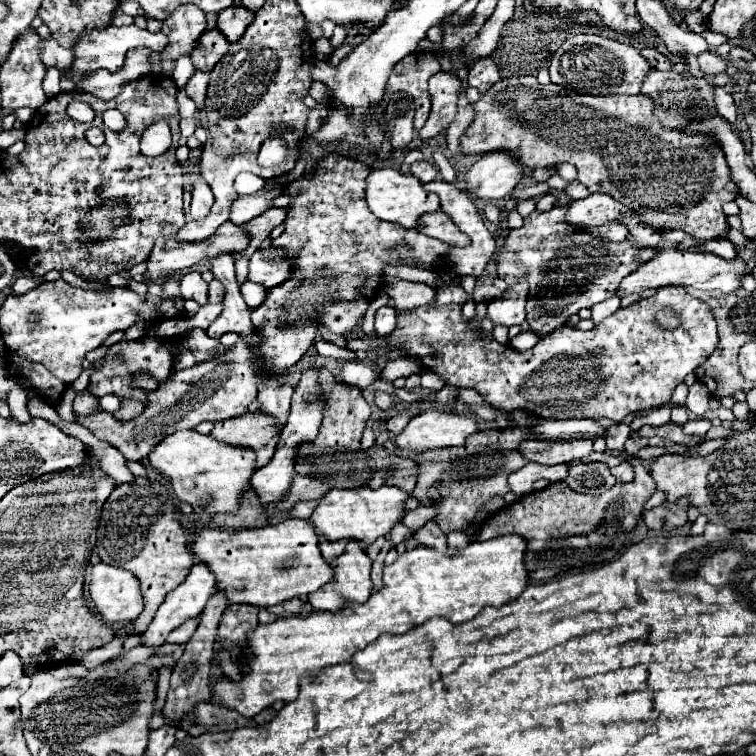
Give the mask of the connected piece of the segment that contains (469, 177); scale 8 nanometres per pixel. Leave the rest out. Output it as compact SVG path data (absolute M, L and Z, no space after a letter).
M484 153L464 171L464 185L466 193L476 199L498 201L514 189L520 177L516 157L510 157L510 153Z

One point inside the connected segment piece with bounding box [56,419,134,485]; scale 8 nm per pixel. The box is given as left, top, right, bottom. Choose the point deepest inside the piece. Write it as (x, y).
(111, 461)

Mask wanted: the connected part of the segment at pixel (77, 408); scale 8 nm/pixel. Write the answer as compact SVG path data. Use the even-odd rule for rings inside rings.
M80 391L80 393L76 393L76 399L74 399L74 413L86 417L86 415L94 413L96 403L98 403L98 399L94 395L90 395L88 391Z

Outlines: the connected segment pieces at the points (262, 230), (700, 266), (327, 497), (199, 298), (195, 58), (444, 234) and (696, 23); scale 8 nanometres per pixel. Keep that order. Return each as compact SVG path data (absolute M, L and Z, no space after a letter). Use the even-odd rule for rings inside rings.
M278 207L278 209L268 209L268 211L262 213L260 217L254 217L252 221L240 225L240 229L246 229L246 231L250 233L250 235L248 235L248 237L250 237L250 243L248 243L246 249L232 253L232 259L250 257L254 251L258 251L260 245L262 245L262 241L270 235L270 231L272 231L276 225L280 225L280 223L284 221L284 217L286 217L286 209L280 209L280 207Z
M660 249L650 261L642 263L634 273L622 279L618 293L614 297L594 305L592 311L592 321L598 325L602 319L612 315L620 307L620 297L630 295L630 293L642 293L646 289L658 289L664 285L682 285L682 287L694 287L694 289L718 289L722 293L730 293L740 287L740 277L746 273L746 263L742 259L736 261L726 261L718 255L712 253L698 253L698 251L686 251L686 249Z
M380 487L380 489L330 489L318 499L318 505L314 513L310 515L310 523L314 529L318 529L328 541L340 541L340 539L358 539L366 545L374 543L378 537L388 535L392 525L396 521L402 521L404 517L404 501L408 499L408 493L402 493L396 487Z
M190 271L180 279L180 293L184 299L194 299L196 303L204 305L208 295L208 283L200 277L198 271Z
M206 29L200 35L196 47L190 53L194 67L202 69L202 71L210 71L222 59L222 55L226 53L228 47L230 47L230 43L222 35L222 31L218 31L218 29Z
M442 211L424 213L416 223L416 231L424 233L428 237L440 239L440 241L448 243L450 247L466 247L466 245L470 245L470 239Z
M700 9L686 13L684 23L686 23L688 29L694 31L694 33L702 33L702 31L706 31L706 15L704 15Z

